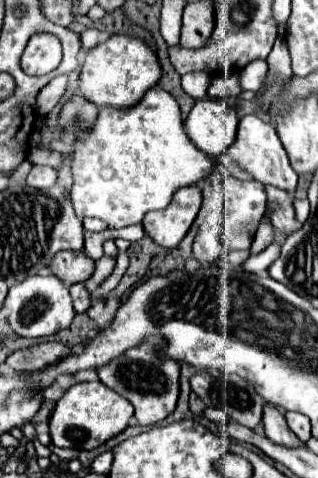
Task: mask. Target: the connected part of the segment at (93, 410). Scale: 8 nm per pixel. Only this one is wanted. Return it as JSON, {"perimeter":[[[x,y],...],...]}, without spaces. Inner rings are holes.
{"perimeter":[[[101,381],[77,383],[69,391],[65,391],[65,395],[55,405],[55,411],[49,419],[51,441],[57,447],[93,451],[111,437],[125,431],[131,417],[133,417],[133,405],[113,389],[105,387]]]}

